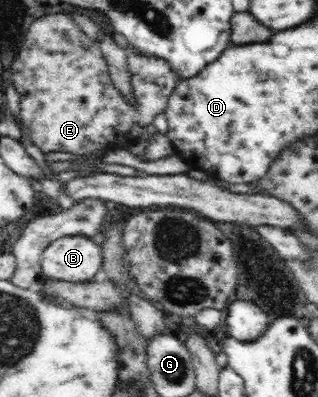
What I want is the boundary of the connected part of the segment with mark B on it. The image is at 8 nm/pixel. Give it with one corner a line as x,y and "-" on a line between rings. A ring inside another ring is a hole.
61,237
43,250
41,265
53,280
87,284
102,267
101,251
97,239

